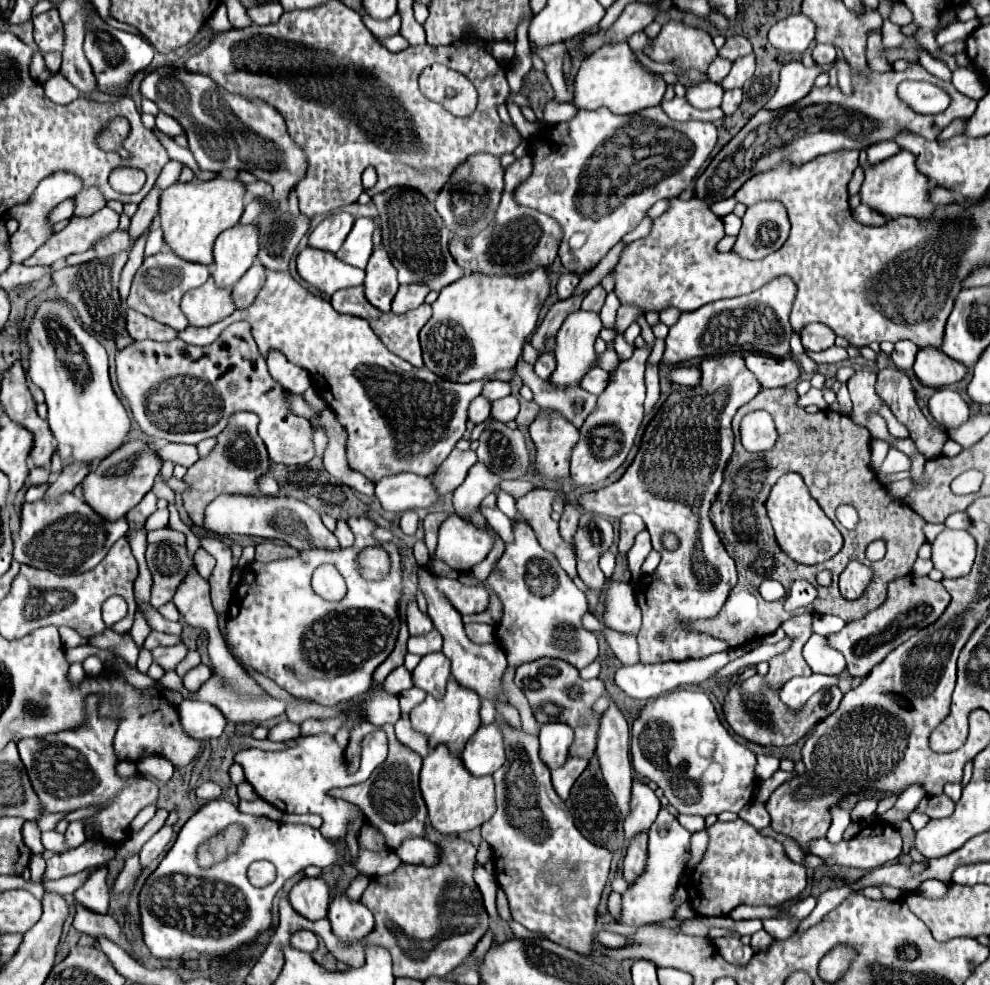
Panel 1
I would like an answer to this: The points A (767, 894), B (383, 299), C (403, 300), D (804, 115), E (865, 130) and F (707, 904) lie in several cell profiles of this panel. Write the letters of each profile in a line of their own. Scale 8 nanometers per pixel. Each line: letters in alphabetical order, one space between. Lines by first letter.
A F
B
C
D E

